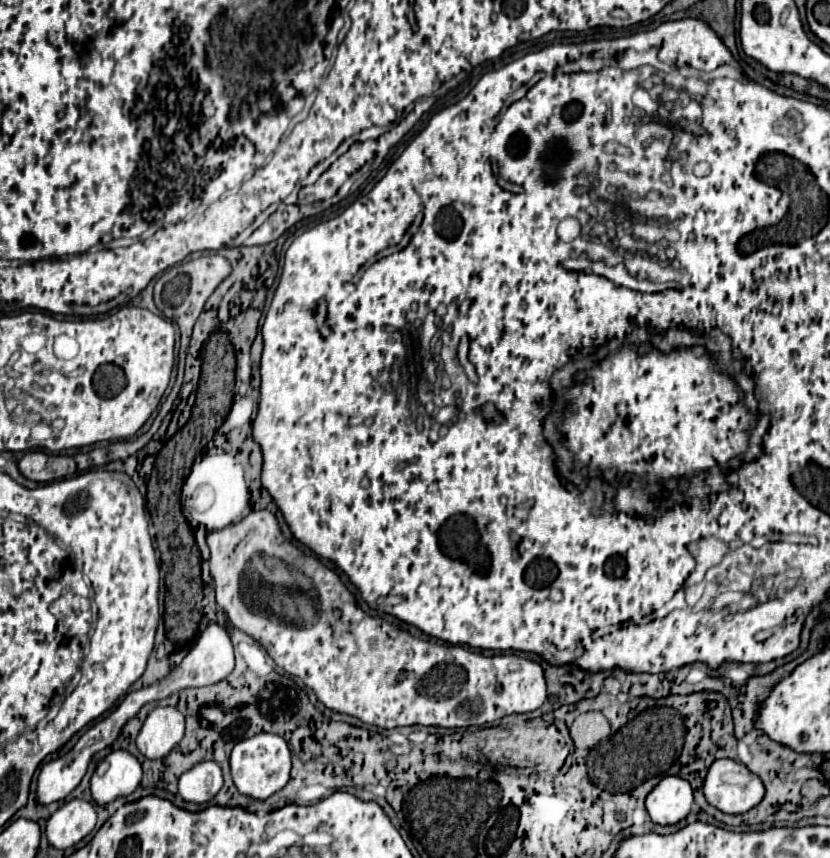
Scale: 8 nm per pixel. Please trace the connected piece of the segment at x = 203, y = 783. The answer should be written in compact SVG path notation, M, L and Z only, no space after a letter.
M204 760L186 770L178 780L178 792L188 802L208 802L222 788L222 770L214 760Z

